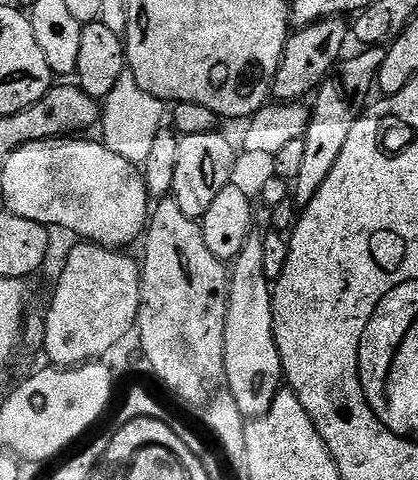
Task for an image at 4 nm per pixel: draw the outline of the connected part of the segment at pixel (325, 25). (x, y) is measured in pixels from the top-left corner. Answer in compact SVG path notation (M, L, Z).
M342 17L323 18L320 22L296 29L288 37L275 83L271 86L271 93L278 101L297 102L306 99L306 94L314 95L324 79L336 69L337 63L344 57L347 38L349 42L349 26L343 22L346 21Z

